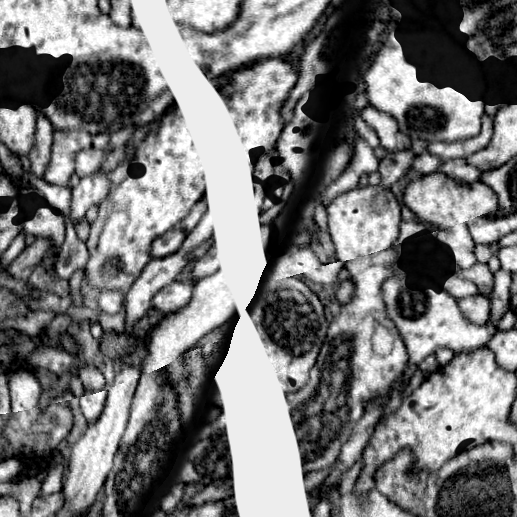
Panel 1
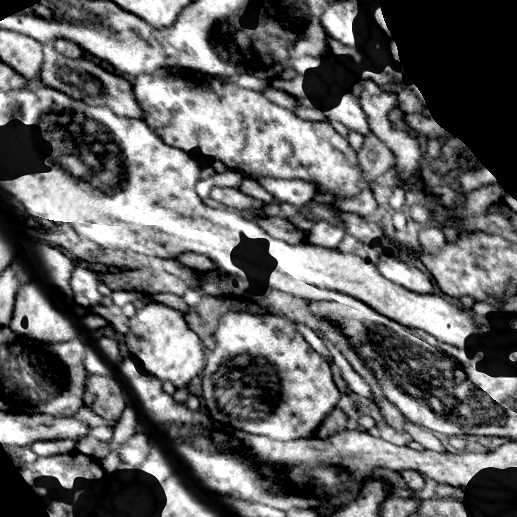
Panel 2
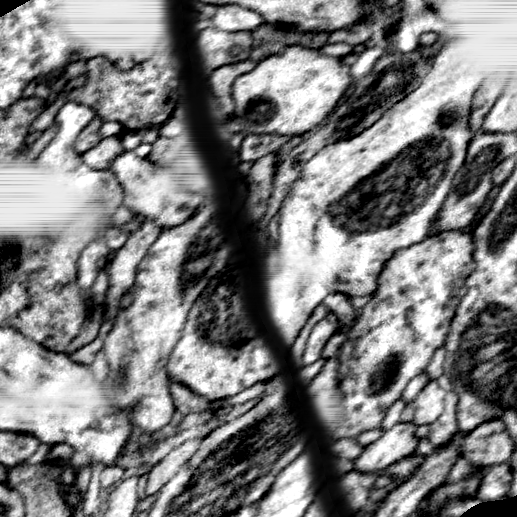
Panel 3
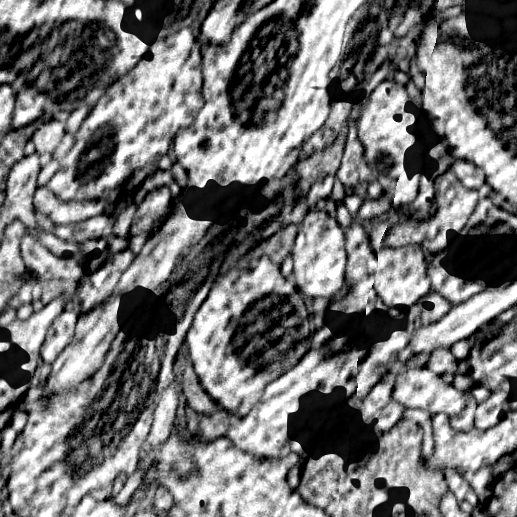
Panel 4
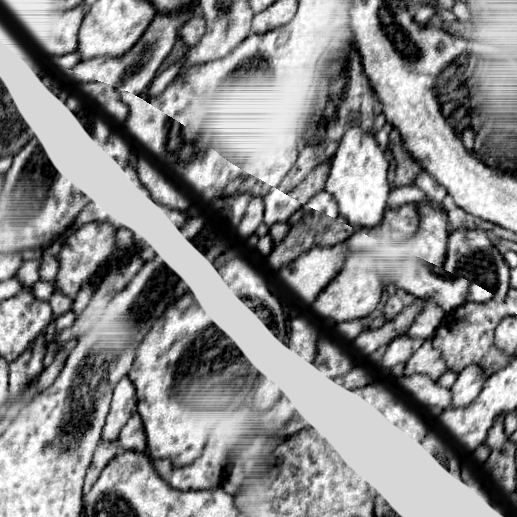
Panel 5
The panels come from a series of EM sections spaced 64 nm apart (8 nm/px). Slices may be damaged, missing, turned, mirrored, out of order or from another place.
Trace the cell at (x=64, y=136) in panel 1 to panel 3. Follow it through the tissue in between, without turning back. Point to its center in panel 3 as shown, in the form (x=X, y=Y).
(x=442, y=429)

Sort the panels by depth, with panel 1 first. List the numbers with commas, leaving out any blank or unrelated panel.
1, 2, 3, 4, 5

